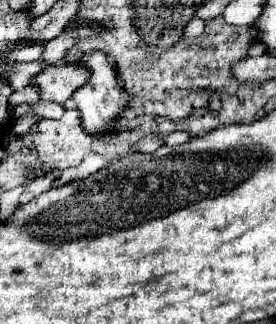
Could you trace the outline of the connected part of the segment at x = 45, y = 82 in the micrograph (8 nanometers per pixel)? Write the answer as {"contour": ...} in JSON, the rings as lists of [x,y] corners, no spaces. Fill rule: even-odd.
{"contour":[[[50,65],[30,79],[30,85],[40,91],[42,101],[54,101],[64,105],[74,89],[86,81],[84,69],[74,69],[74,65]]]}

